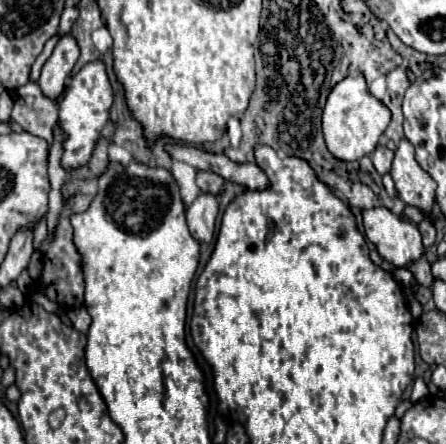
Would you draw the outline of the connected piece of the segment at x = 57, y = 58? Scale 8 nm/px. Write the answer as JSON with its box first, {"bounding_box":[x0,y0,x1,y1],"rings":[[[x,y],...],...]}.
{"bounding_box":[39,34,79,100],"rings":[[[71,34],[63,36],[57,42],[51,58],[45,62],[45,66],[41,70],[39,86],[45,96],[49,96],[53,100],[61,94],[61,90],[65,88],[65,80],[71,74],[77,58],[79,58],[79,46],[77,46],[75,38]]]}

